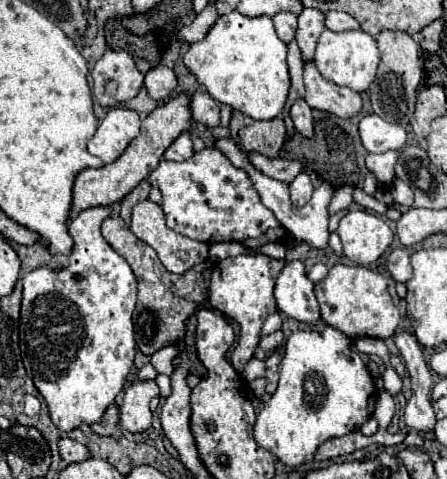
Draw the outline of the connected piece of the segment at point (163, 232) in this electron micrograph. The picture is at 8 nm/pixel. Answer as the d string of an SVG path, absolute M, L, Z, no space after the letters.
M144 200L144 202L138 202L132 210L132 222L130 222L130 230L134 232L136 238L144 240L146 244L150 244L158 258L162 260L164 268L168 272L174 272L174 274L184 274L186 270L190 270L192 266L204 262L208 258L208 244L204 242L196 242L192 238L186 238L174 230L170 230L166 224L164 224L164 212L158 204L154 204L152 200Z

